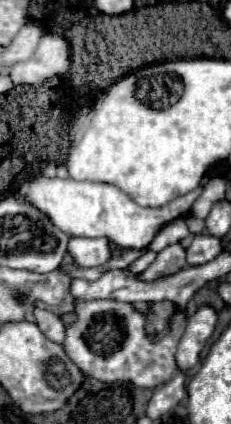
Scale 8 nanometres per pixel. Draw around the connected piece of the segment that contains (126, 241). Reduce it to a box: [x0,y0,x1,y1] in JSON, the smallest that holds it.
[16,174,202,250]

